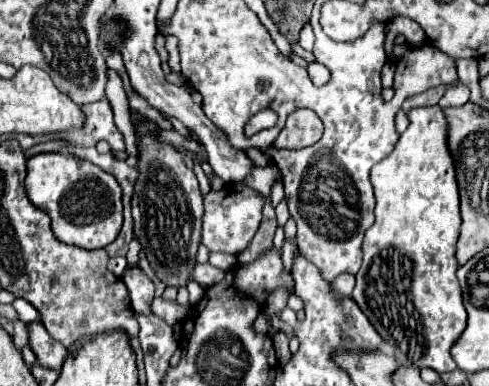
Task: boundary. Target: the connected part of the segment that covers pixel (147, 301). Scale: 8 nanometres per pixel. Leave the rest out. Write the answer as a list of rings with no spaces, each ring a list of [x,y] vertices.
[[[127,267],[121,275],[121,281],[131,293],[131,305],[139,315],[151,315],[151,301],[155,287],[151,279],[139,267]]]

